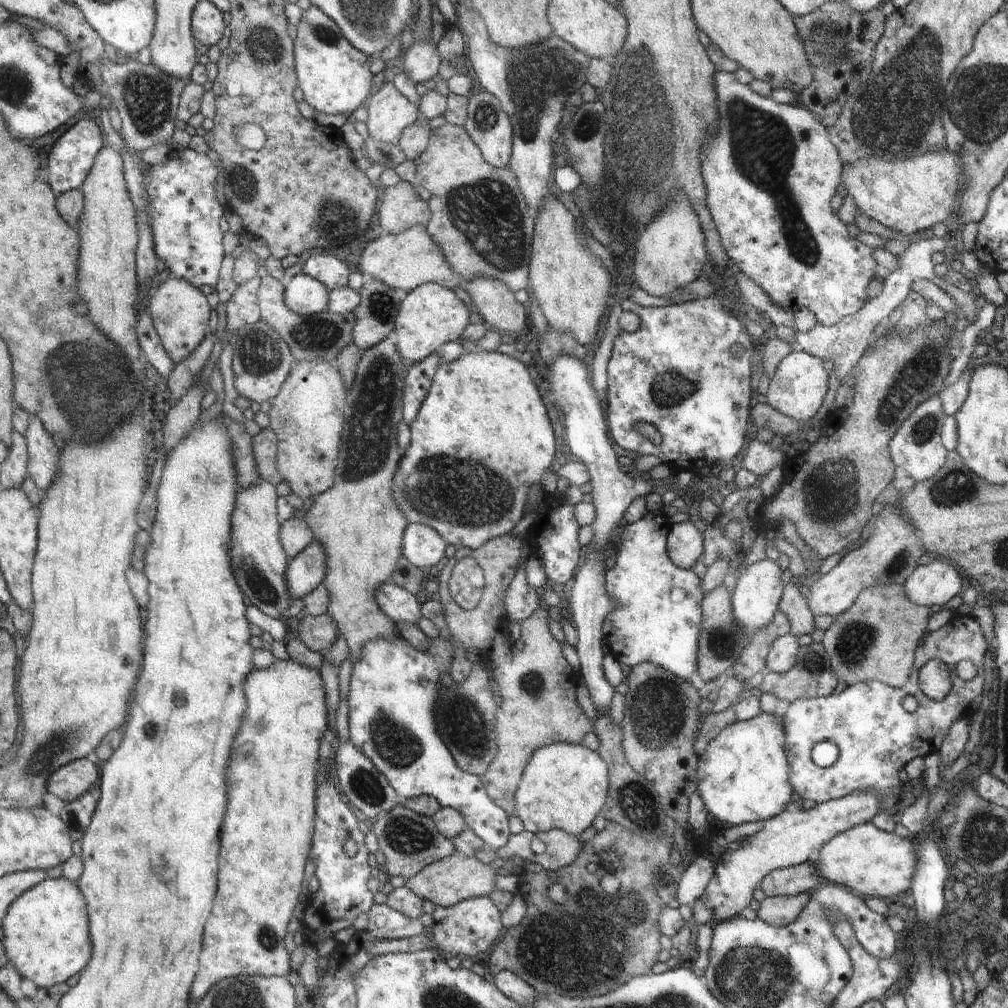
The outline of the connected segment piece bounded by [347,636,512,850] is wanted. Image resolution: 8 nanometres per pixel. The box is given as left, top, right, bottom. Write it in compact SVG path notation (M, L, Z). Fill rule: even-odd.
M401 636L399 640L391 641L382 637L372 640L364 646L360 661L353 664L347 705L349 708L348 730L350 741L356 748L363 751L372 764L379 770L397 790L402 800L430 795L436 798L442 807L450 807L459 811L466 819L467 828L472 829L486 846L497 850L502 848L511 838L508 828L507 811L492 800L483 786L482 778L464 771L455 761L450 748L440 736L434 718L434 702L441 684L448 680L449 667L455 648L447 639L429 638L426 650L418 650Z

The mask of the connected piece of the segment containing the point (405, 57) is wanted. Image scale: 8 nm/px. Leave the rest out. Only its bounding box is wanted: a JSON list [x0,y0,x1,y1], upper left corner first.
[398,43,440,84]

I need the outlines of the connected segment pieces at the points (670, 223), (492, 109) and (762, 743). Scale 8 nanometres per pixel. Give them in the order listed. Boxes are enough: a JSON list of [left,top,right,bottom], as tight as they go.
[[631,193,709,297],[463,89,513,167],[698,713,794,825]]

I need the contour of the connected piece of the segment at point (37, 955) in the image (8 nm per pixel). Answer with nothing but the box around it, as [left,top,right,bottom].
[2,876,92,988]

